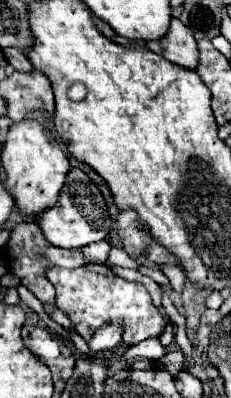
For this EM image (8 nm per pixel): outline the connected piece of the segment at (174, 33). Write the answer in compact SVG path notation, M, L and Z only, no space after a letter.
M172 19L172 25L166 37L158 41L148 41L148 49L152 53L160 53L170 63L176 63L180 67L186 67L192 71L198 67L198 43L192 31L180 19Z

